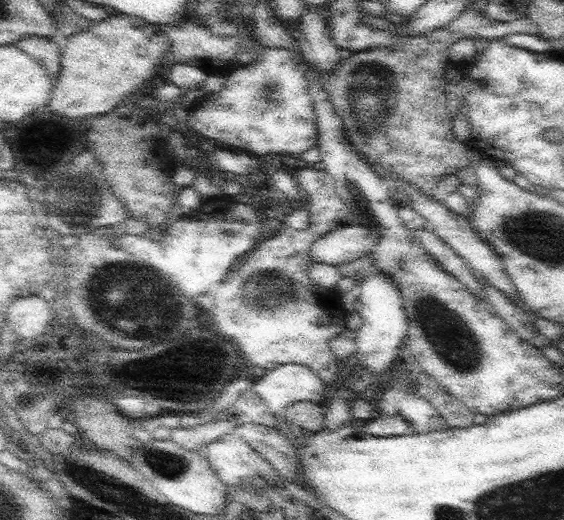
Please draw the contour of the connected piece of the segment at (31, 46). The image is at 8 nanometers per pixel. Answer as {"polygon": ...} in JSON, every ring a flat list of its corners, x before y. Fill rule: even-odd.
{"polygon":[[29,36,24,37,17,44,28,55,32,55,40,61,40,65,43,65,44,69,48,71,51,79,56,80,58,78,60,75,61,48,56,44,56,41,53,41,52,38]]}

